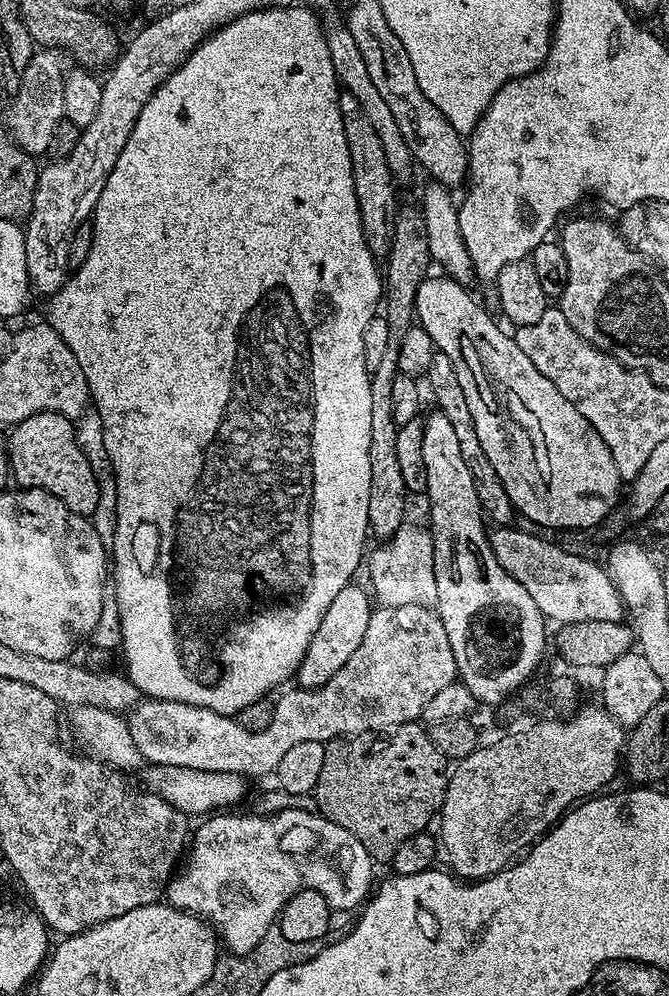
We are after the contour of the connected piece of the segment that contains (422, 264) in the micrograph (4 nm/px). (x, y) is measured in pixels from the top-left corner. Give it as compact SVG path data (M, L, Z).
M404 208L395 213L392 222L392 239L386 253L386 301L388 309L382 312L390 326L390 346L386 346L386 354L370 375L370 514L368 527L371 535L392 537L404 521L404 497L406 489L402 482L402 470L398 467L398 454L394 451L396 441L396 407L394 406L394 378L398 375L398 346L402 342L402 334L413 327L412 311L417 311L416 291L418 286L429 275L428 264L433 263L430 246L426 238L426 226L423 215L412 208Z

